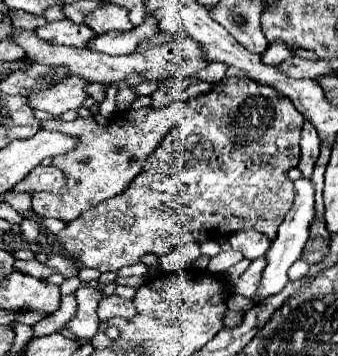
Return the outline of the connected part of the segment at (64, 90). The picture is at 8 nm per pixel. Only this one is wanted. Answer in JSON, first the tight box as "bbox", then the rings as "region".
{"bbox":[28,77,88,115],"region":[[[64,77],[56,87],[48,87],[44,91],[32,91],[28,93],[28,105],[32,109],[42,109],[48,111],[50,115],[62,115],[68,109],[78,109],[82,107],[82,101],[88,97],[84,91],[86,81],[78,77]]]}

